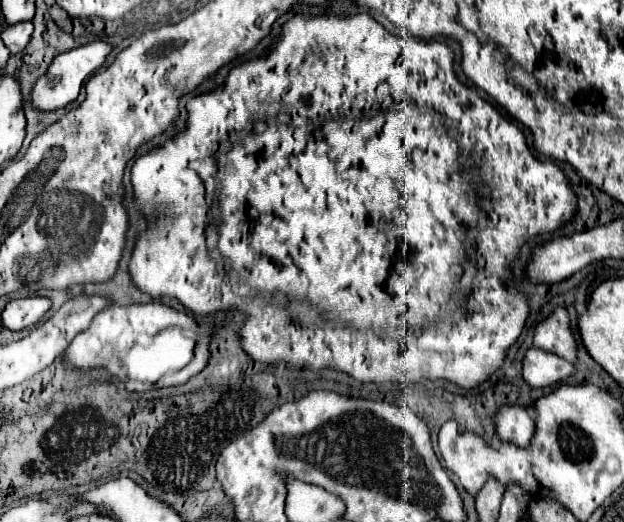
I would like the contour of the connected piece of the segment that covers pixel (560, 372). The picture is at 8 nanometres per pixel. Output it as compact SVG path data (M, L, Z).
M530 347L522 361L522 377L530 387L550 387L564 381L572 373L574 365L558 355Z

